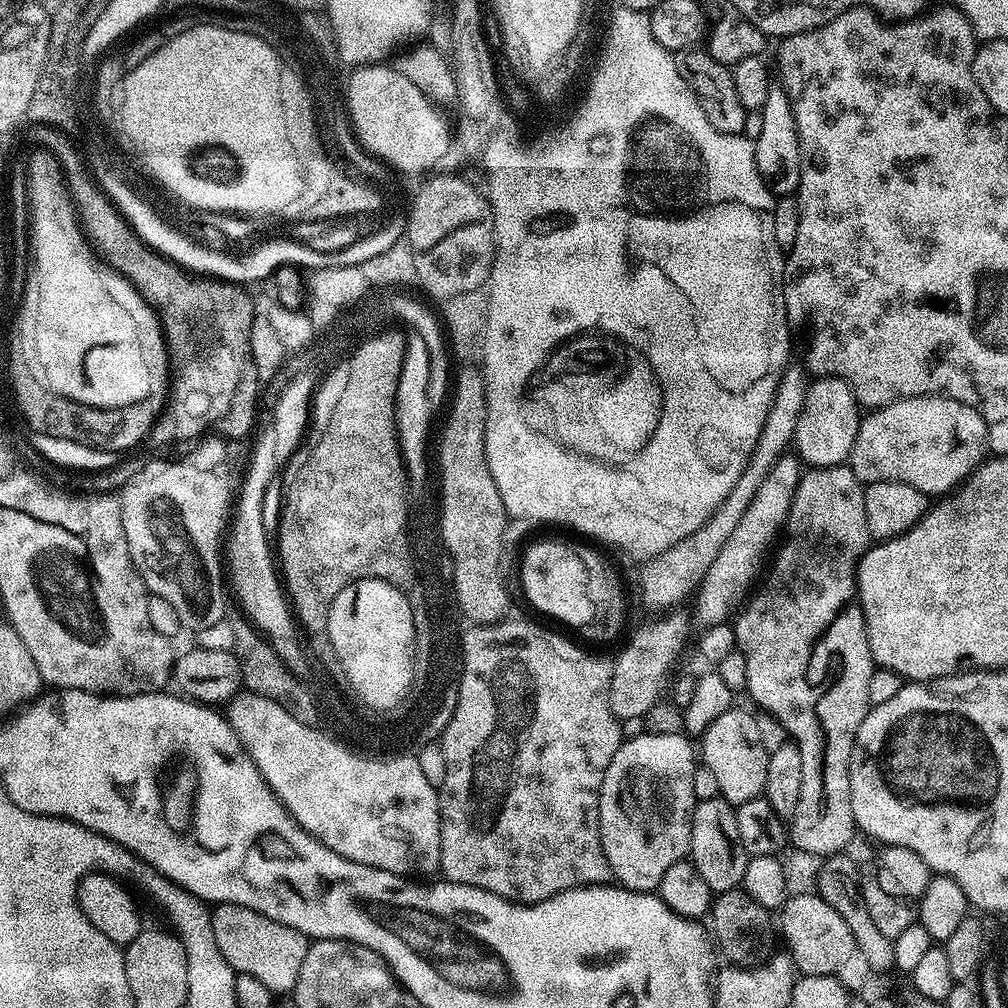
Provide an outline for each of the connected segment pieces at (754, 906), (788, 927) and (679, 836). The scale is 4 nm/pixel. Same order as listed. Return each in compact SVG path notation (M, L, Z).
M743 887L715 893L710 909L711 920L710 928L714 933L715 943L722 956L722 951L724 951L724 956L728 959L725 961L729 965L741 968L759 968L773 955L772 947L778 944L778 936L774 931L773 913L767 908L758 906L758 902L754 902L754 898L750 898L744 893Z
M800 890L797 894L789 895L783 908L778 912L778 932L782 937L782 944L785 944L787 955L792 957L792 966L800 976L834 976L837 975L848 963L852 956L857 955L854 934L850 934L850 926L842 922L842 918L835 912L819 894L813 894L808 890Z
M644 732L639 735L629 740L627 737L614 758L610 758L610 766L606 766L606 778L602 778L600 787L600 837L613 877L631 892L655 893L667 867L685 859L690 852L692 812L698 803L694 794L698 752L693 741L684 734Z

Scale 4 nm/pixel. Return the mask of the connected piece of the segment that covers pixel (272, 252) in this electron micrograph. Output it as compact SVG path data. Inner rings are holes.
M386 228L372 236L363 235L359 237L356 243L334 253L318 251L310 244L300 244L290 240L272 240L266 242L252 252L240 257L228 256L222 250L207 245L203 245L200 252L205 252L208 247L208 256L212 256L212 260L216 260L216 268L212 268L212 264L208 264L208 271L211 276L220 277L225 280L225 283L237 283L244 286L248 284L246 282L254 282L266 277L266 279L269 279L277 269L283 266L294 266L308 272L318 269L359 267L362 262L369 261L370 258L374 258L377 254L382 254L390 246L399 243L399 240L399 236L394 235L392 229Z

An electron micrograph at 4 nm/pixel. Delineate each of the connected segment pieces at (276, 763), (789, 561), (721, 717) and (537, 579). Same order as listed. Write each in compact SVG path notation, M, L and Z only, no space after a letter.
M241 690L227 701L226 719L228 725L236 731L236 737L240 740L240 745L244 751L252 757L252 762L264 781L272 788L272 793L283 804L284 809L292 815L297 824L315 838L318 842L322 842L334 854L338 854L342 858L346 858L350 862L358 862L366 866L374 866L378 870L386 870L393 872L405 878L428 878L433 871L434 873L440 867L440 797L438 790L434 786L430 786L430 782L426 782L426 777L422 775L422 766L418 766L418 762L414 757L392 758L389 763L371 762L361 763L361 760L355 760L352 756L347 756L340 751L335 744L331 744L326 740L322 742L322 736L317 736L318 730L311 729L304 734L304 738L294 738L294 728L292 728L292 736L288 736L288 732L284 732L284 736L280 734L280 728L274 728L274 702L270 702L270 698L262 698L258 694L247 690Z
M847 463L829 468L809 467L798 482L783 537L784 545L782 540L780 553L779 548L775 553L776 561L775 556L771 561L772 573L764 589L743 605L734 620L736 646L746 658L746 692L753 705L760 700L852 700L852 732L856 735L870 707L868 695L874 671L872 651L864 629L864 611L856 601L860 557L870 547L864 490L865 485Z
M733 706L726 710L726 714L718 714L718 718L710 722L699 741L698 752L702 757L703 767L710 769L716 776L720 796L729 804L739 806L751 800L759 800L765 795L769 752L766 746L762 746L758 722L753 713Z
M556 540L532 544L525 550L524 561L520 560L519 566L520 576L524 579L524 592L538 611L574 626L585 625L591 621L591 604L586 591L587 570L575 547L567 548Z

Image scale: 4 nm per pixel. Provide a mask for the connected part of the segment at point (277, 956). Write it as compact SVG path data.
M218 904L211 909L211 913L214 942L218 942L218 950L222 950L222 958L230 962L233 972L258 978L258 982L262 982L262 986L266 986L273 994L288 994L295 989L302 961L308 953L309 937L294 930L294 926L282 926L282 922L274 922L274 918L266 918L266 914L258 914L258 910L250 910L241 904Z

